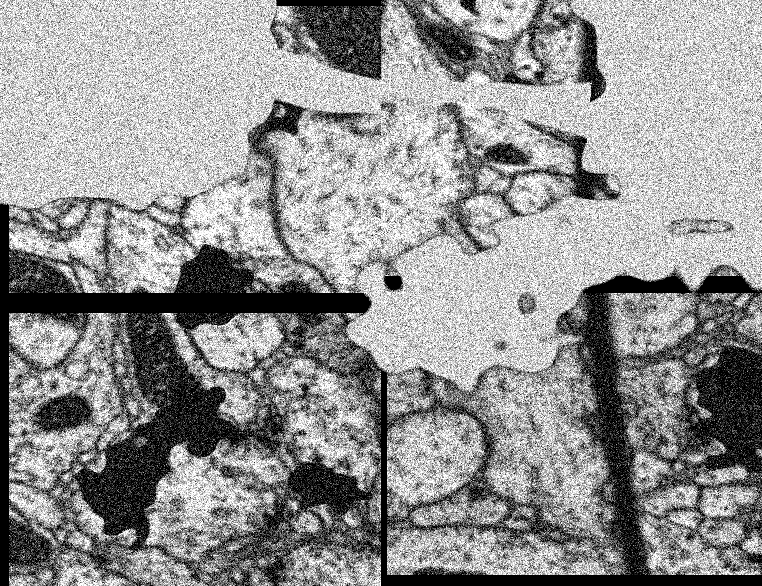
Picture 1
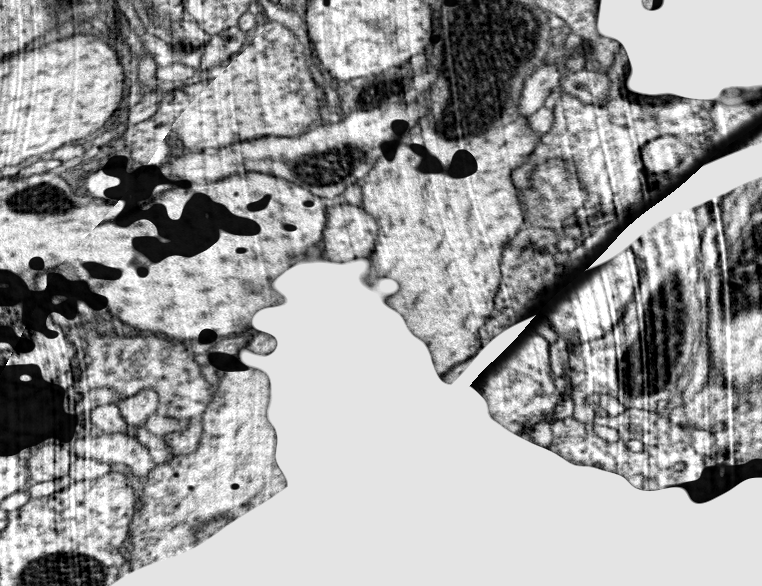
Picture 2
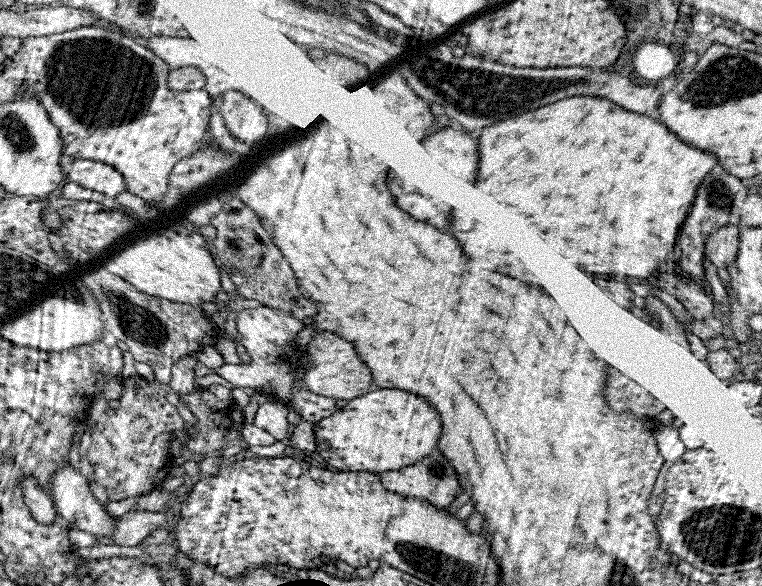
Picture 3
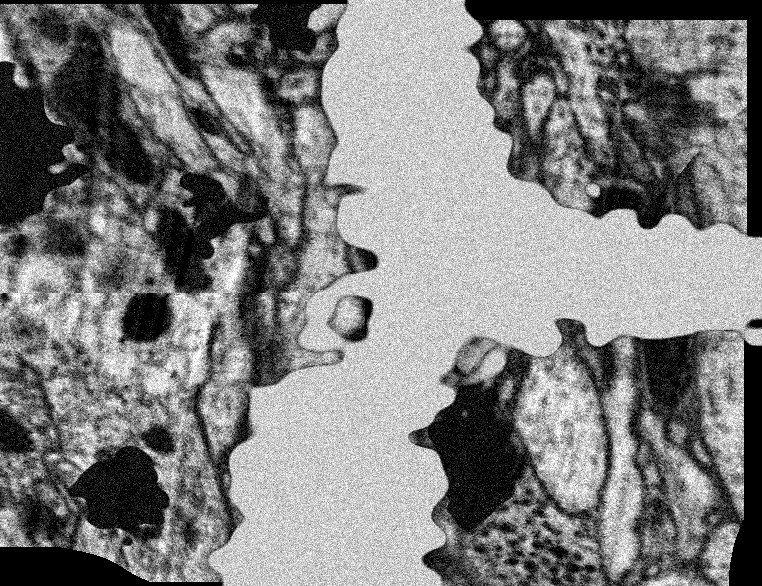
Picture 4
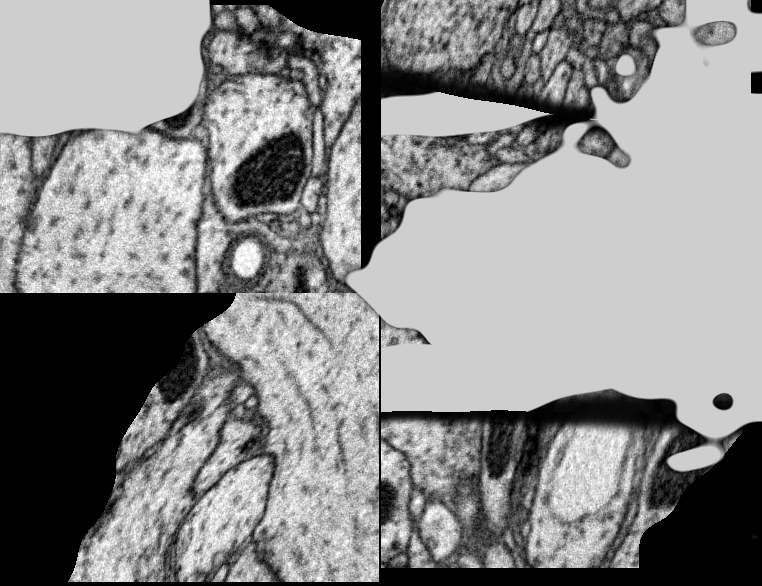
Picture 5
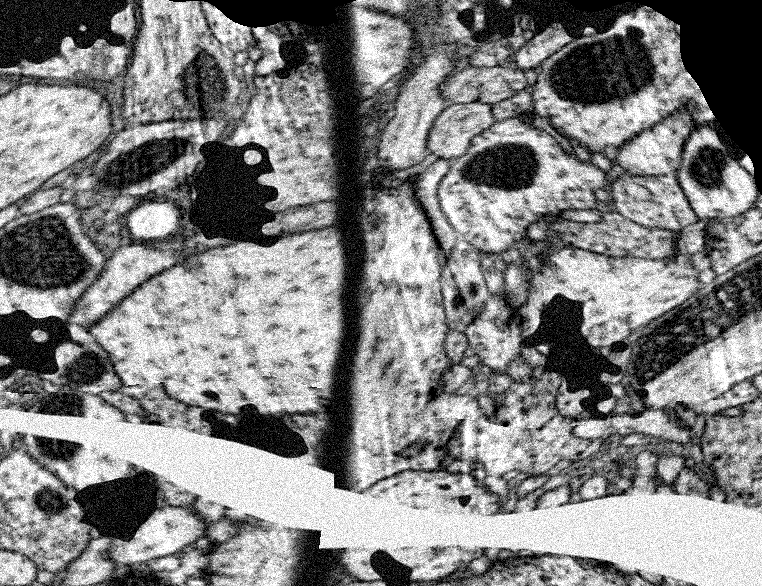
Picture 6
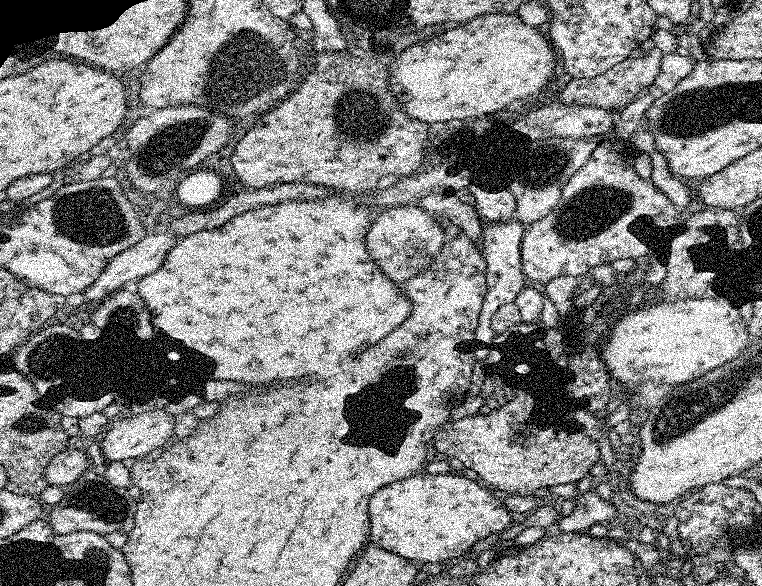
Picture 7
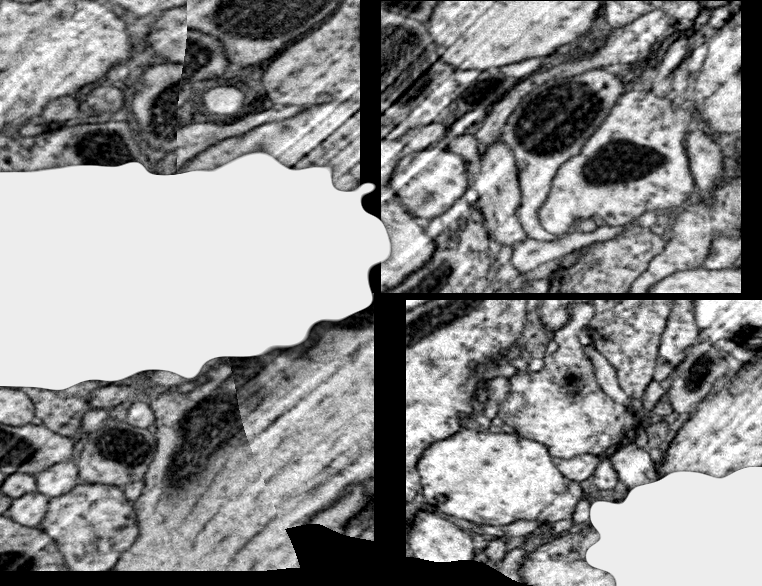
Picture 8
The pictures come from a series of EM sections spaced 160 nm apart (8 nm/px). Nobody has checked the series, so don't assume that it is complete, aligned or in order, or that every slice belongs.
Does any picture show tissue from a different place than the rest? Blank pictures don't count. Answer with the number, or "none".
4

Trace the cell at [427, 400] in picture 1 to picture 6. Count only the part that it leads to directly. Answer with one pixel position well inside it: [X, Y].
[540, 442]

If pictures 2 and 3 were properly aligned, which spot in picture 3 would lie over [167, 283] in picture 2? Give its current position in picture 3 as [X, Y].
[629, 216]

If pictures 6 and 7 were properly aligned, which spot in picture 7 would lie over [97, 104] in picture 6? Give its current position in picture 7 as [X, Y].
[127, 81]

